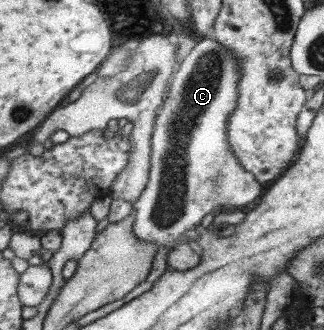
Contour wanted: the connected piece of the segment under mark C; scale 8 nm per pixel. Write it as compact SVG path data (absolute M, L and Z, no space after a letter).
M201 39L177 67L168 83L166 101L163 101L153 123L148 184L133 202L132 229L138 239L157 243L158 249L167 247L186 231L198 227L208 213L219 212L222 207L250 207L262 195L262 185L252 173L242 169L228 143L228 118L238 104L238 80L238 60L214 39Z

